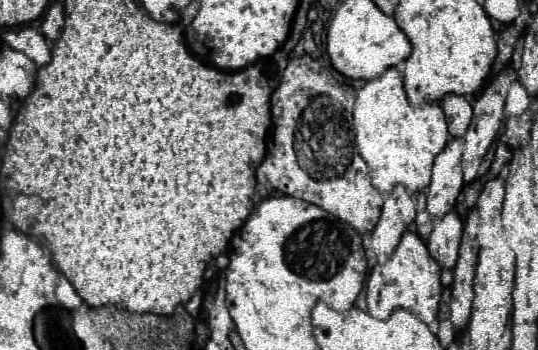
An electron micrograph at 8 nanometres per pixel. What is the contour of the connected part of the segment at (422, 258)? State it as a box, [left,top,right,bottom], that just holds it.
[366,230,443,324]

